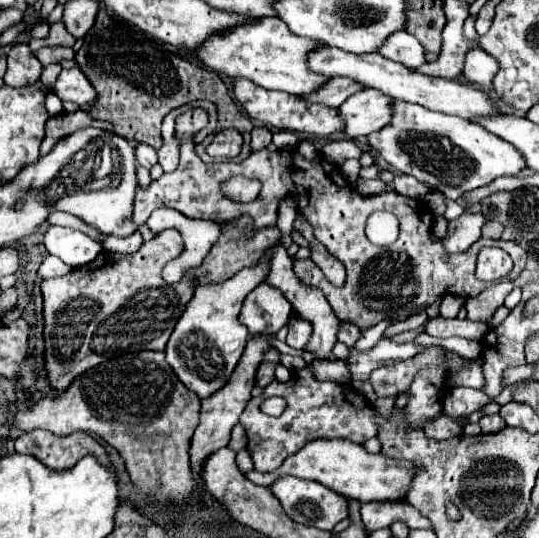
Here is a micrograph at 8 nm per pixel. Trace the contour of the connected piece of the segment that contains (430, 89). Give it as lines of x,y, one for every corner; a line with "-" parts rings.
323,45
323,47
309,51
307,65
311,67
313,73
319,73
323,77
325,75
327,77
349,77
349,79
355,79
365,89
377,89
377,91
381,91
381,93
385,93
393,99
419,103
427,109
441,111
441,113
447,113
447,115
457,115
457,117
463,117
463,119
473,119
477,115
493,115
493,113
499,111
481,89
473,89
473,87
465,87
465,85
455,83
455,81
423,75
423,73
409,69
401,63
385,59
379,53
355,55
355,53
345,53
345,51
339,51
335,47

